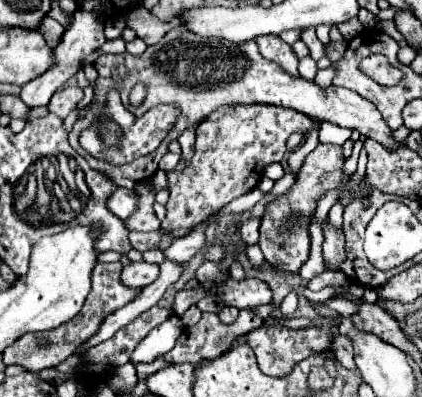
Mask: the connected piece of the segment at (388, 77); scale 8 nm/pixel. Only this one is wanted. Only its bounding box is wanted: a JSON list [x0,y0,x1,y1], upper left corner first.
[359,54,403,86]

